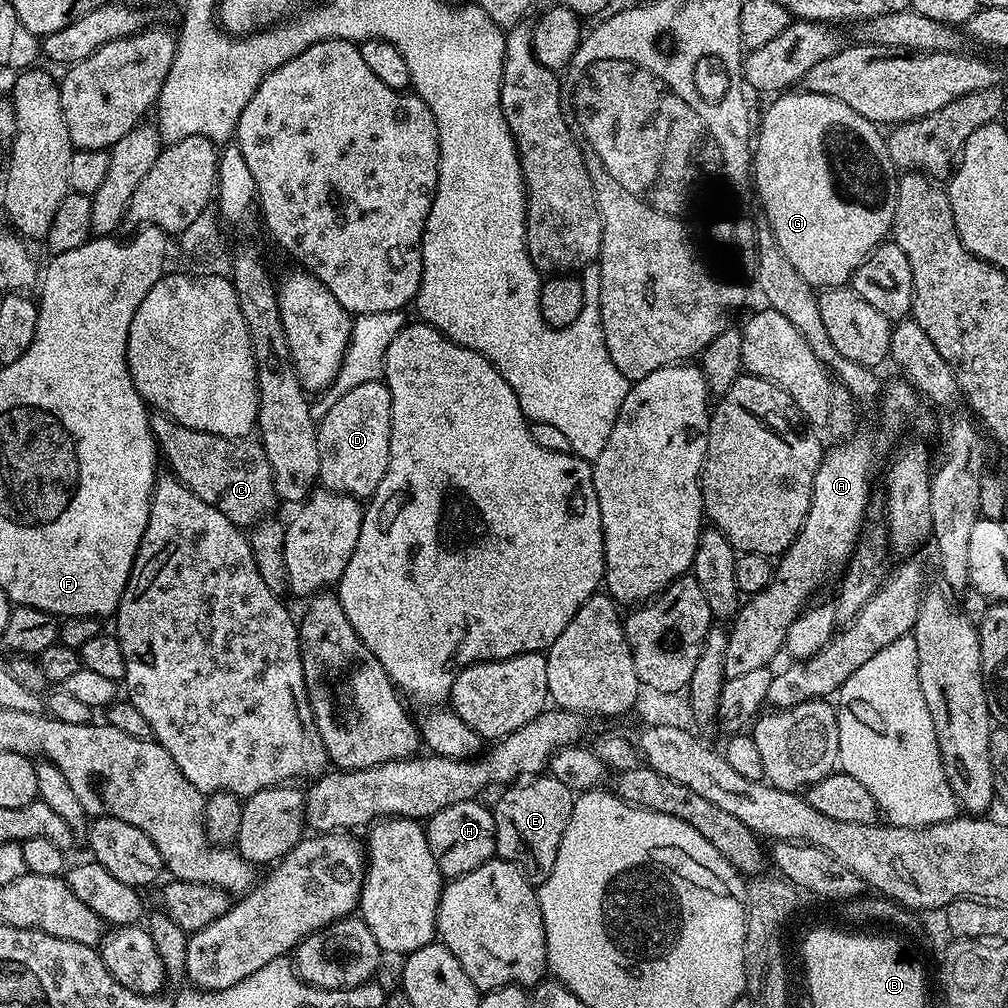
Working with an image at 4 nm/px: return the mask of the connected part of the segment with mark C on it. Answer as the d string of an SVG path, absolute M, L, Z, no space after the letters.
M153 411L148 421L159 455L163 459L165 456L172 467L169 468L171 475L202 498L202 502L226 514L226 518L237 526L258 524L275 513L272 511L278 505L278 497L263 444L252 438L231 440L202 430L190 430L163 412Z

